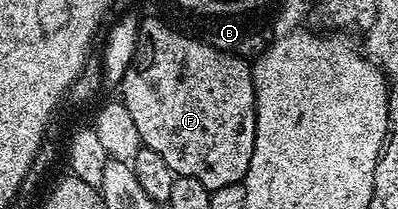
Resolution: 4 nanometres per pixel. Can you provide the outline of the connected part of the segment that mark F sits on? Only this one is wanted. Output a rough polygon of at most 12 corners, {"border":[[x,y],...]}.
{"border":[[140,19],[118,88],[141,144],[211,192],[254,153],[236,60]]}

